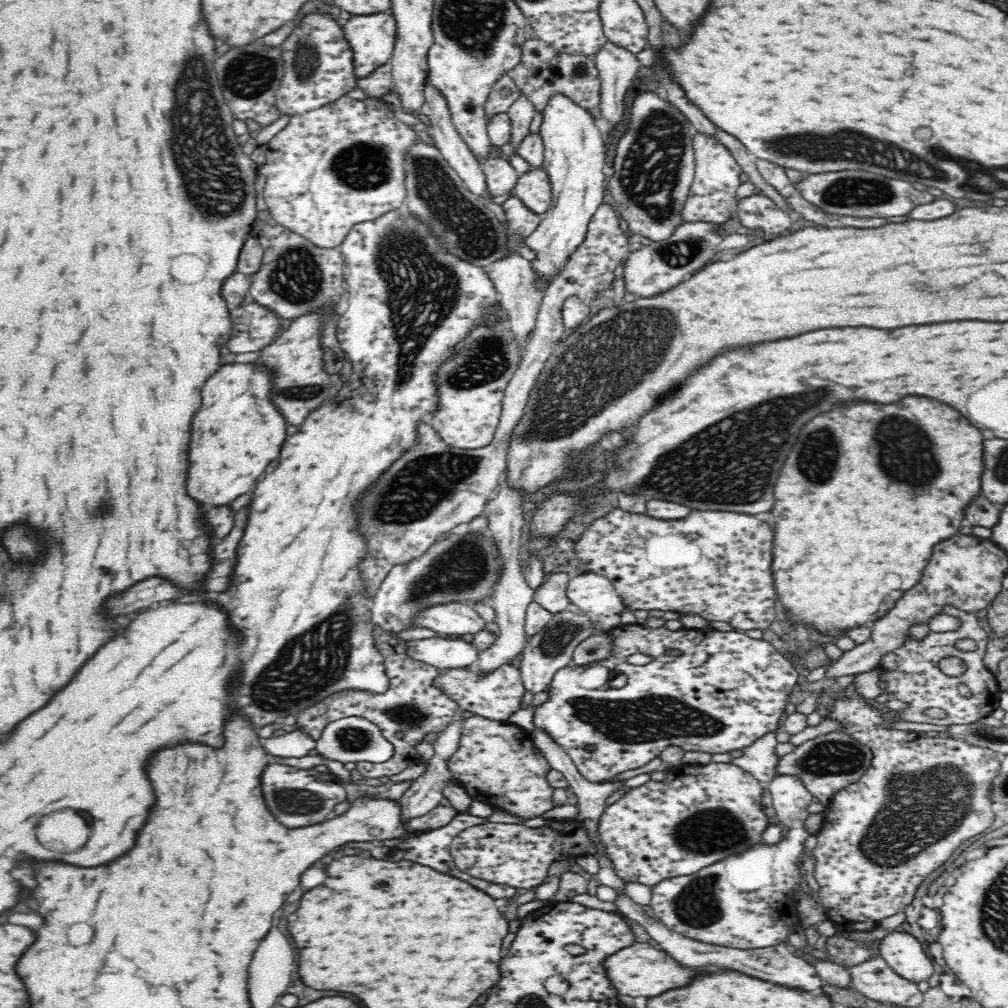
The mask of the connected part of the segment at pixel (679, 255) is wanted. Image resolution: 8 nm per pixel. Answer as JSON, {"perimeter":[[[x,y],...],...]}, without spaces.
{"perimeter":[[[684,221],[674,228],[674,232],[664,240],[654,240],[649,245],[632,251],[625,259],[623,277],[626,291],[637,297],[650,298],[676,284],[690,278],[694,272],[704,268],[704,264],[716,254],[716,246],[722,242],[718,222]]]}

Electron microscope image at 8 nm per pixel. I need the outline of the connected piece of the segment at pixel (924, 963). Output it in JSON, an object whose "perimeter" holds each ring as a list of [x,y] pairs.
{"perimeter":[[[891,931],[878,945],[878,953],[902,978],[918,983],[932,976],[932,959],[924,953],[922,943],[913,934]]]}

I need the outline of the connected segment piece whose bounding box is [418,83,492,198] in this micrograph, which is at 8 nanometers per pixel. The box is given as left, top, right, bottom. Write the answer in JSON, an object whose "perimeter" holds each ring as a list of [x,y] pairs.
{"perimeter":[[[429,83],[424,90],[425,101],[418,113],[418,116],[422,117],[428,125],[430,136],[434,139],[438,151],[442,153],[442,156],[451,164],[451,167],[458,173],[458,176],[464,181],[464,184],[468,187],[470,192],[480,196],[486,196],[491,198],[492,196],[486,194],[486,177],[482,173],[481,163],[474,157],[472,150],[466,145],[466,142],[459,136],[459,132],[456,130],[446,97],[442,95],[440,89],[436,89],[434,85]]]}

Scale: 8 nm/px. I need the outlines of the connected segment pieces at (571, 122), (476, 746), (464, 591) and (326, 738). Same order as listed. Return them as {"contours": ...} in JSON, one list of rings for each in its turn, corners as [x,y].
{"contours":[[[[554,96],[552,100],[550,100],[550,104],[546,110],[544,110],[543,114],[543,124],[541,126],[541,134],[540,134],[543,146],[545,149],[544,160],[540,169],[546,171],[548,178],[550,179],[550,186],[552,191],[552,205],[547,212],[541,215],[541,223],[536,227],[536,230],[530,234],[530,236],[523,239],[525,246],[529,248],[529,250],[533,251],[535,257],[530,261],[530,265],[532,265],[532,271],[534,271],[534,283],[536,283],[536,287],[538,289],[546,288],[552,280],[556,279],[557,276],[561,273],[561,270],[564,268],[564,265],[569,262],[569,258],[571,254],[578,250],[578,247],[584,242],[584,239],[587,235],[587,228],[589,225],[590,220],[594,217],[596,210],[601,206],[603,203],[602,198],[604,198],[604,166],[606,166],[606,144],[602,138],[600,130],[594,125],[594,119],[590,116],[589,112],[583,110],[580,106],[574,105],[574,102],[567,98],[566,96]]],[[[472,715],[460,728],[458,748],[446,758],[448,771],[474,801],[488,804],[495,811],[528,820],[555,807],[554,789],[546,775],[552,769],[543,752],[534,744],[532,733],[511,722],[493,721]]],[[[482,533],[465,536],[451,534],[440,538],[418,560],[394,566],[376,595],[371,599],[371,618],[374,624],[397,634],[409,628],[413,615],[432,604],[446,604],[454,600],[470,605],[482,600],[488,602],[501,574],[501,562],[492,535]]],[[[351,716],[328,722],[316,740],[316,752],[338,762],[365,762],[378,765],[392,758],[394,745],[382,734],[382,729],[367,718]]]]}

